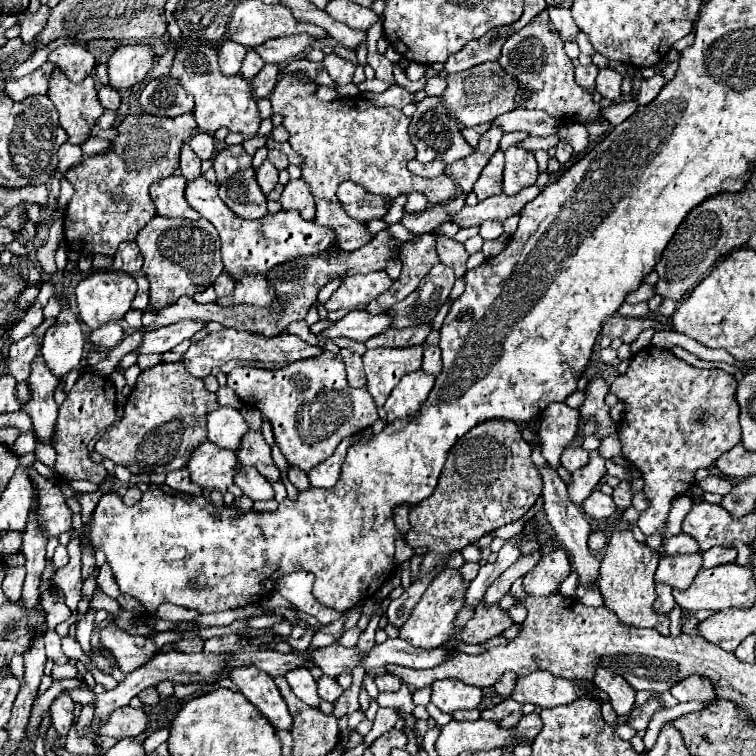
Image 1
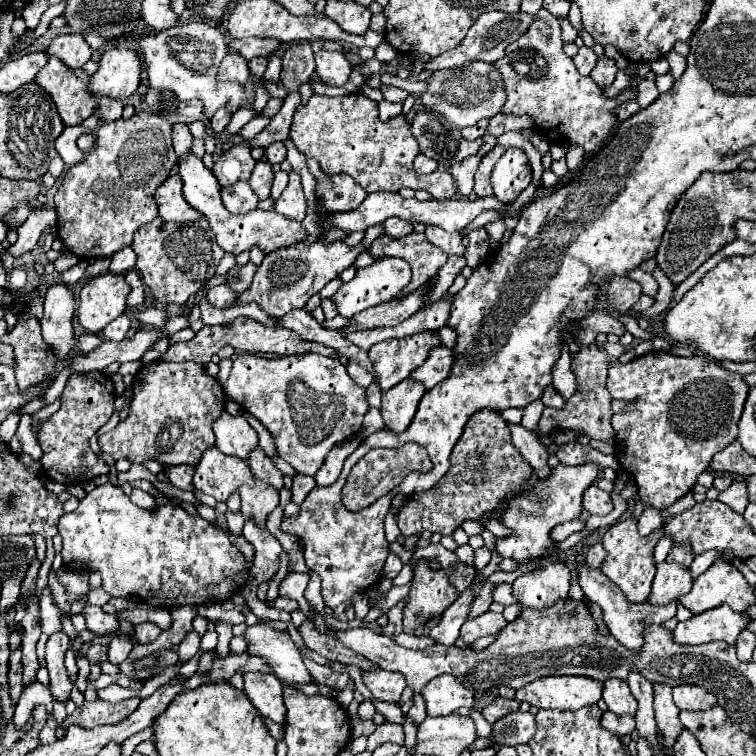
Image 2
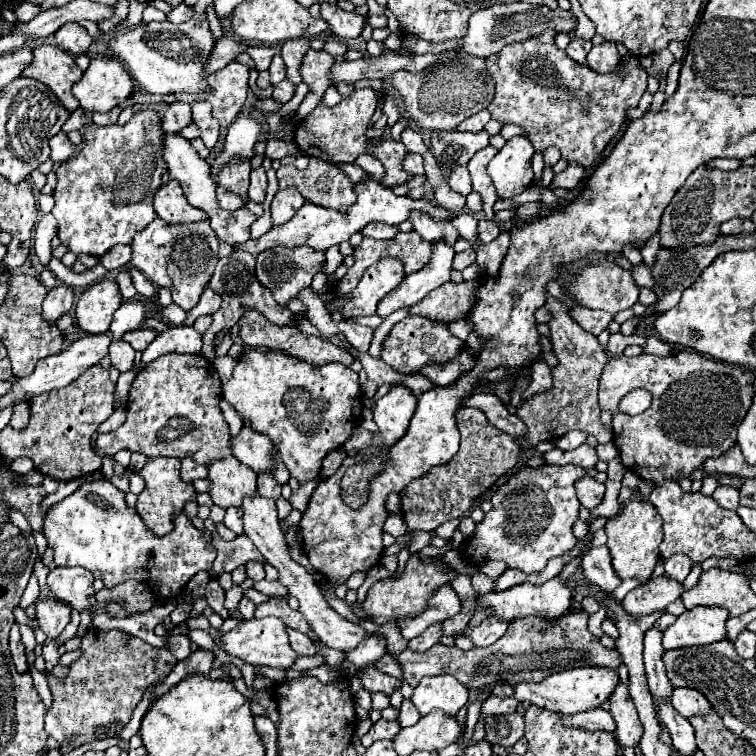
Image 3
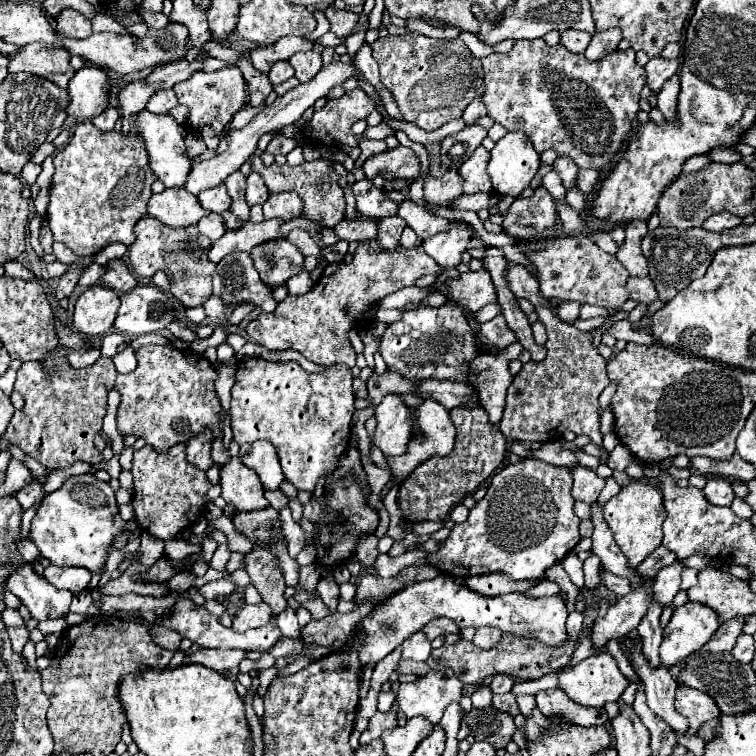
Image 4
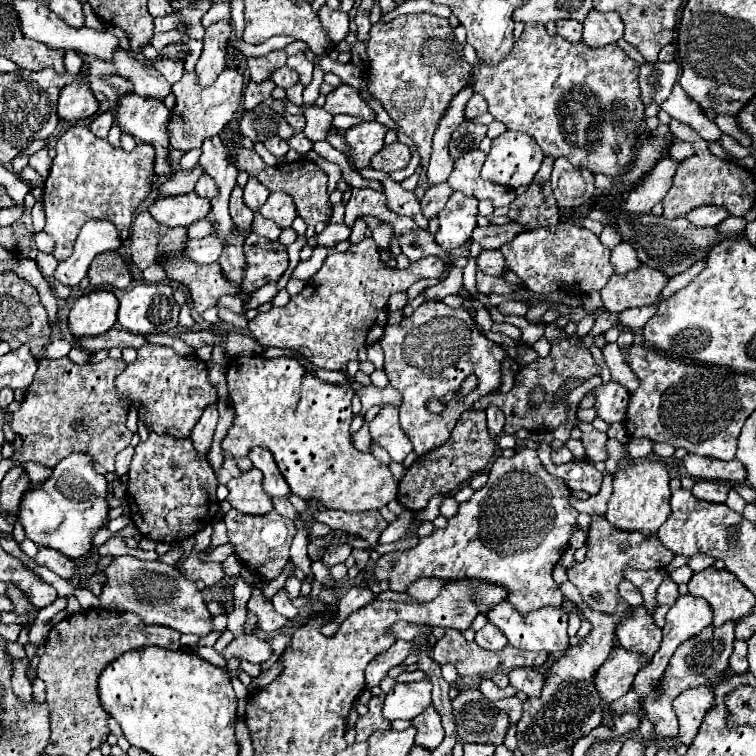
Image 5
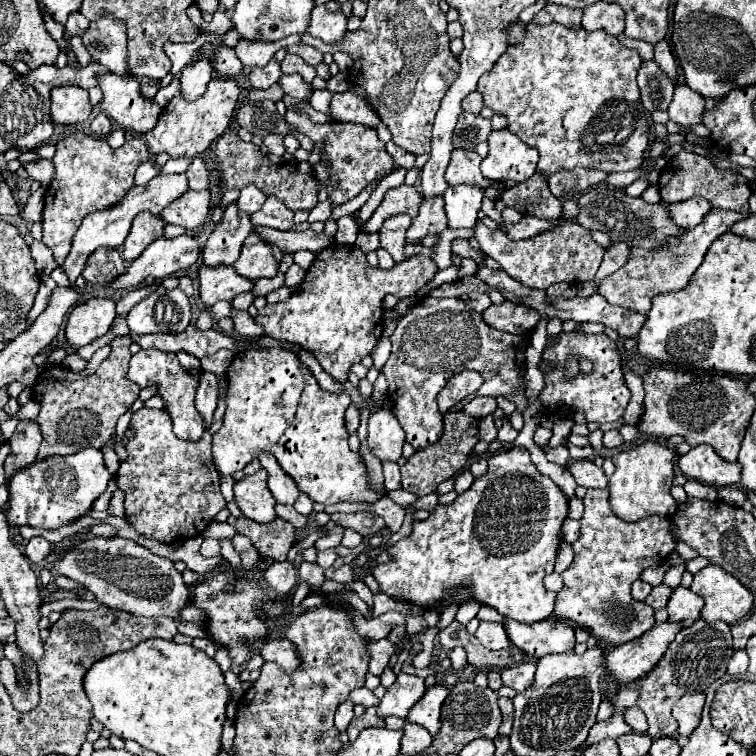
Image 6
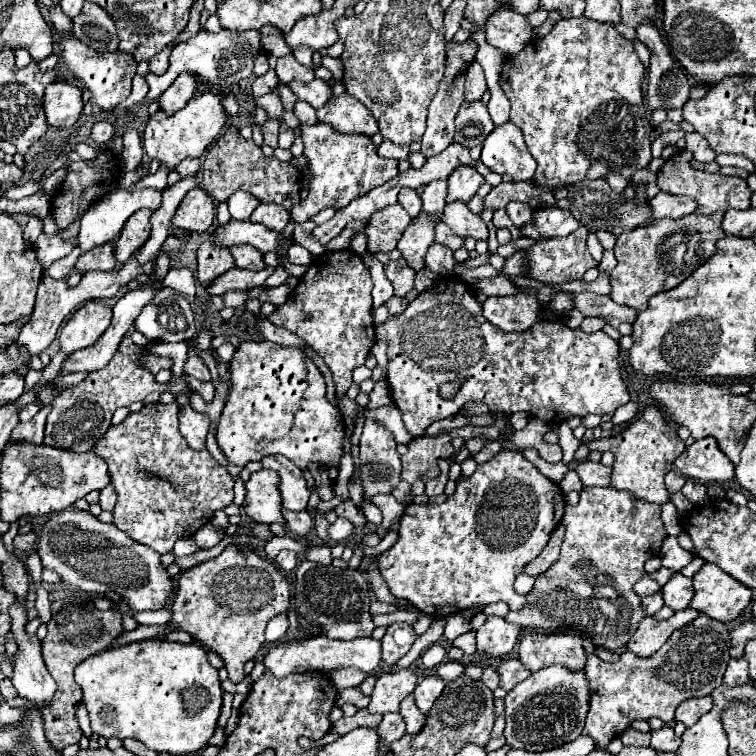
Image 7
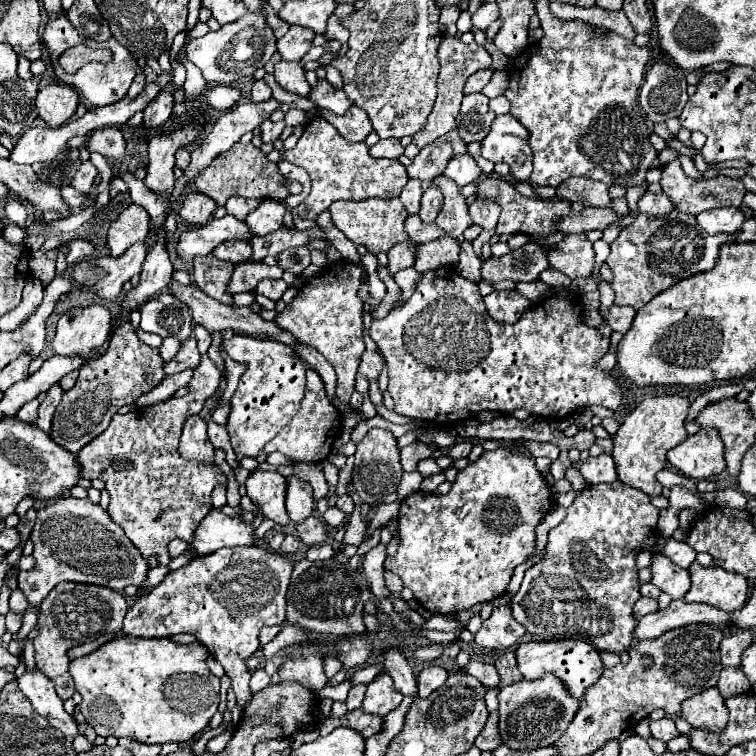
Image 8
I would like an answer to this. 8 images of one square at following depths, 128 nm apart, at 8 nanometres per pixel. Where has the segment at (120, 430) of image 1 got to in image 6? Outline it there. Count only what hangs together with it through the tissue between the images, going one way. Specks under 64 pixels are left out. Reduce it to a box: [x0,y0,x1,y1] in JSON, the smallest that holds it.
[128,350,206,440]

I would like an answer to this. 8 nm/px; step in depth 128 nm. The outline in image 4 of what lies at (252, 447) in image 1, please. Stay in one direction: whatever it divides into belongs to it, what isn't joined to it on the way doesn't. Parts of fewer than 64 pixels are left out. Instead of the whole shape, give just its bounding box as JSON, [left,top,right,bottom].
[264,490,288,510]

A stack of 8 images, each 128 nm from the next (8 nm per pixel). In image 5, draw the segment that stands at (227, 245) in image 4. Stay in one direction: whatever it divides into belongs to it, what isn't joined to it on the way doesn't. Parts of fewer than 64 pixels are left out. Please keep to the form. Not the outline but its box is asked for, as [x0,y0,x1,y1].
[184,236,224,264]

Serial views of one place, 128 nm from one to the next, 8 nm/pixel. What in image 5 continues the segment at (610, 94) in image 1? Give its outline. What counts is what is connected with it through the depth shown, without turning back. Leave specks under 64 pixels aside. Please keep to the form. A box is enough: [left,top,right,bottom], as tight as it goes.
[584,8,624,46]

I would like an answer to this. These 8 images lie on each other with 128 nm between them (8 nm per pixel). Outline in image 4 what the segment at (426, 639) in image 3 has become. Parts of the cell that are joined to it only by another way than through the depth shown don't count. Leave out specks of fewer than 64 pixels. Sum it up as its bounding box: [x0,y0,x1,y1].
[400,632,432,662]

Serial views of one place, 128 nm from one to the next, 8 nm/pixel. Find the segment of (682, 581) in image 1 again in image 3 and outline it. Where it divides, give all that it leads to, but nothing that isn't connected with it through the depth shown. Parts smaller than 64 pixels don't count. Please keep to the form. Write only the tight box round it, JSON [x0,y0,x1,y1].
[622,576,682,616]

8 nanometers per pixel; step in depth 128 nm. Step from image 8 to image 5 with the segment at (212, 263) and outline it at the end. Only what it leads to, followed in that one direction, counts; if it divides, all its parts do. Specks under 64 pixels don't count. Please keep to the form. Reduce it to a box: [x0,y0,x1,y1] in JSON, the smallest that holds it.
[230,188,254,230]

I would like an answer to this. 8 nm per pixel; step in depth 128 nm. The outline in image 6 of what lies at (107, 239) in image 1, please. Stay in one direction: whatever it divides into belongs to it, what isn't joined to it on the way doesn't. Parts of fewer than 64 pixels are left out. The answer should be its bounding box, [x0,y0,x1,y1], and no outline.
[42,132,150,264]

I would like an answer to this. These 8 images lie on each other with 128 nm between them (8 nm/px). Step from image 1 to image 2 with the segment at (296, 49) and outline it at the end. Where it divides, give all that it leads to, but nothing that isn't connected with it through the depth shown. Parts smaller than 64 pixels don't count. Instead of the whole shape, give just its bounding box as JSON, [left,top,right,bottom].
[228,38,280,60]

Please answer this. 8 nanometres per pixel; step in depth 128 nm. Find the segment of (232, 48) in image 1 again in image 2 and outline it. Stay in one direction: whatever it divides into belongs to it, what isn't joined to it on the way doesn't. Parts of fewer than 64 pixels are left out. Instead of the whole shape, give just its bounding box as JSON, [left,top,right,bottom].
[216,52,250,84]

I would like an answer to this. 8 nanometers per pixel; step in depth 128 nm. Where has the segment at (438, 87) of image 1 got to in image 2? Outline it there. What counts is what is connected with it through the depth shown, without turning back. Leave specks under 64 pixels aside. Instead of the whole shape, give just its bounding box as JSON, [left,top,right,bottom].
[381,74,426,94]

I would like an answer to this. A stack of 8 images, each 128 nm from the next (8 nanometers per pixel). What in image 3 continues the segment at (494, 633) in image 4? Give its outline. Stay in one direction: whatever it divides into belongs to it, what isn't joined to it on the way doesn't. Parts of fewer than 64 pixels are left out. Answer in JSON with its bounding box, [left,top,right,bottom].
[464,618,506,646]

